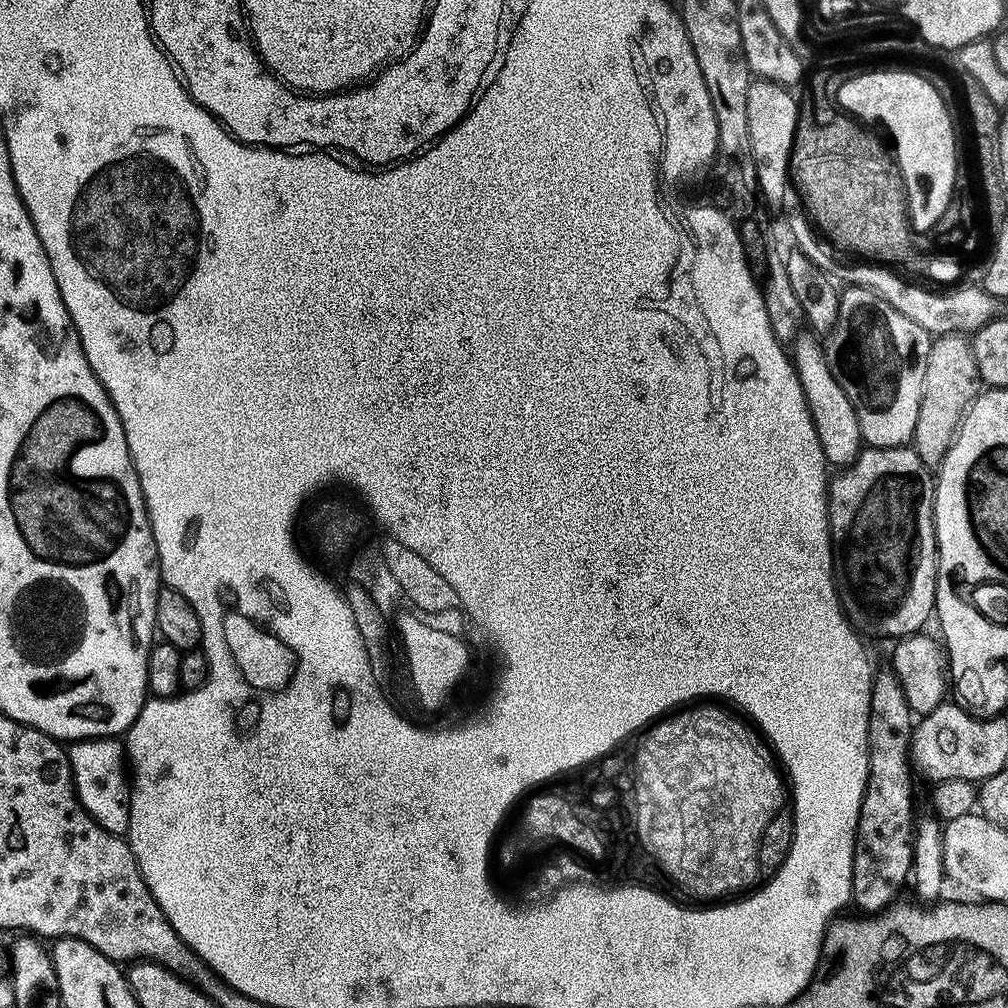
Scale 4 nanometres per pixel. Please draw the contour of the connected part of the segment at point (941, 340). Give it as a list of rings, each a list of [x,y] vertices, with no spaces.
[[[951,332],[937,335],[926,358],[926,378],[922,378],[922,402],[918,405],[918,422],[914,426],[912,444],[929,466],[939,465],[952,445],[965,412],[982,391],[980,371],[974,362],[972,341],[967,335]]]

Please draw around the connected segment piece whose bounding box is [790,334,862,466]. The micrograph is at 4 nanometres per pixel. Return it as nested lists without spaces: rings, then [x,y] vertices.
[[[801,334],[791,345],[790,359],[800,379],[808,403],[808,413],[812,416],[814,430],[818,434],[818,442],[822,446],[825,460],[832,466],[852,464],[862,451],[858,414],[854,414],[854,406],[850,398],[846,398],[846,390],[838,386],[838,378],[830,374],[823,343],[815,335]]]

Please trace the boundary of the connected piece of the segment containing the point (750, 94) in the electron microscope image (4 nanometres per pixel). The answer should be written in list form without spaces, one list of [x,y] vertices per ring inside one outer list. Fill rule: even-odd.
[[[753,79],[750,90],[746,90],[746,115],[750,121],[750,146],[754,154],[754,162],[758,170],[759,195],[764,196],[768,204],[780,206],[783,202],[786,190],[790,187],[788,179],[788,163],[792,153],[792,143],[794,142],[794,130],[796,129],[796,113],[798,111],[797,97],[792,97],[787,87],[773,80]]]

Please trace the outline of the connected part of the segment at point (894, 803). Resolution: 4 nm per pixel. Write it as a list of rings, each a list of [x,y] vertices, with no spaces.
[[[892,670],[877,671],[873,677],[871,692],[871,714],[868,719],[868,782],[864,791],[862,806],[859,810],[859,822],[856,827],[855,856],[851,868],[851,890],[854,904],[858,904],[865,913],[876,914],[891,903],[898,888],[909,877],[914,854],[912,818],[912,794],[910,788],[910,745],[914,716],[907,704],[907,698],[900,680]]]

